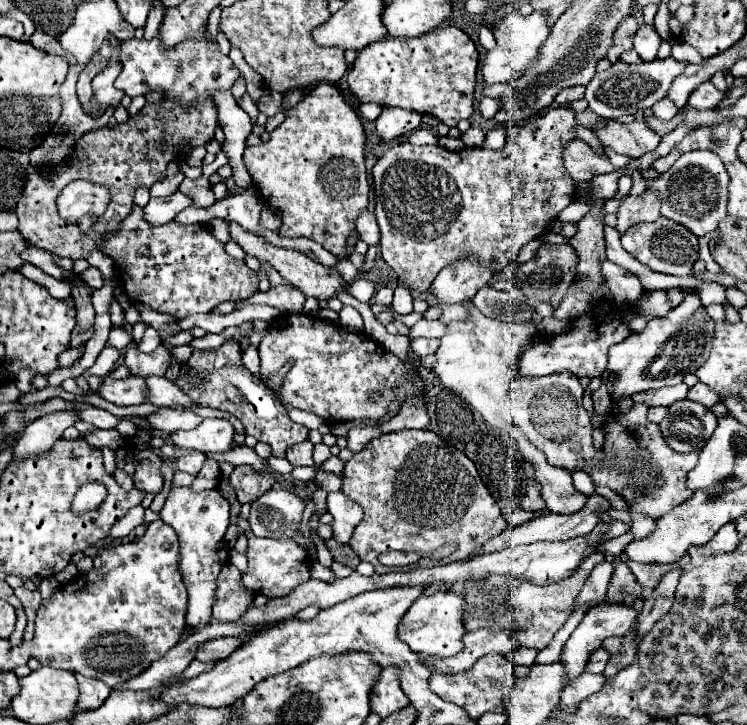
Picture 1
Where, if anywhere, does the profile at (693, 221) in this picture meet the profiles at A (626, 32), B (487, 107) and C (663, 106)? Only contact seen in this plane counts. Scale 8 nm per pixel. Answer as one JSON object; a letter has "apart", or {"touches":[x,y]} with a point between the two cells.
{"A":"apart","B":"apart","C":"apart"}

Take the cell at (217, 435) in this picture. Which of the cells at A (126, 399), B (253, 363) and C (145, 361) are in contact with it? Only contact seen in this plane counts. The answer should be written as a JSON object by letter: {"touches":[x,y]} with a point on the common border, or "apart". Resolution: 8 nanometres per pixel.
{"A":"apart","B":"apart","C":"apart"}

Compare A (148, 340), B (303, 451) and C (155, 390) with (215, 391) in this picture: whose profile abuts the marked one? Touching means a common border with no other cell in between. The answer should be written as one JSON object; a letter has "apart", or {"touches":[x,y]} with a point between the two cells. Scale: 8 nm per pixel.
{"A":"apart","B":{"touches":[294,445]},"C":{"touches":[185,393]}}

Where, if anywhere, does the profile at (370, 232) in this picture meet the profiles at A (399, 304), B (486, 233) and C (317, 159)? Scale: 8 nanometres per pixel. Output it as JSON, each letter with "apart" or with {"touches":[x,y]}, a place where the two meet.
{"A":"apart","B":{"touches":[378,226]},"C":{"touches":[357,216]}}

